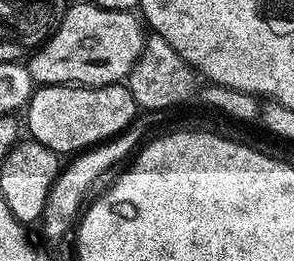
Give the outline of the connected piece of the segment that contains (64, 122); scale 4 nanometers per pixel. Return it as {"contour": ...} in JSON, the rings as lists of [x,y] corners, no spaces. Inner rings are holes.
{"contour":[[[125,84],[37,86],[24,107],[24,114],[32,141],[51,148],[59,156],[73,156],[126,130],[138,117],[139,107]]]}

